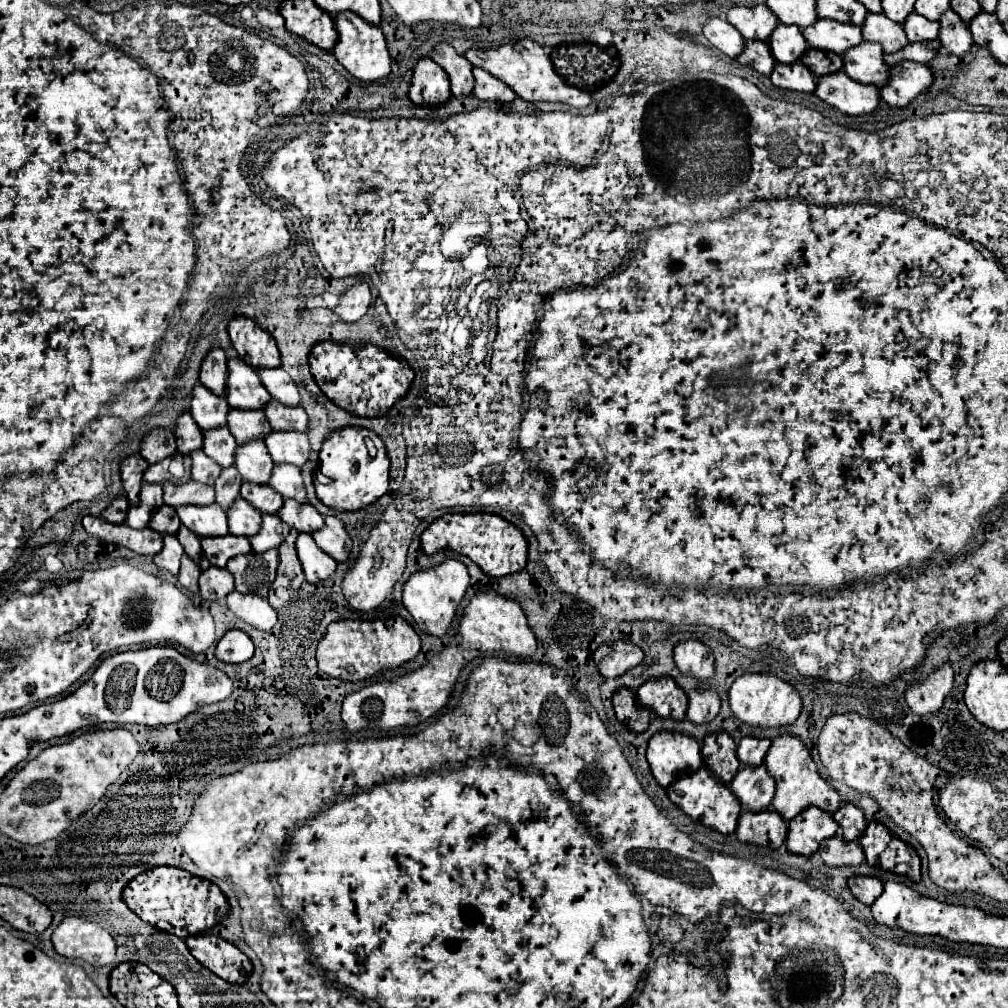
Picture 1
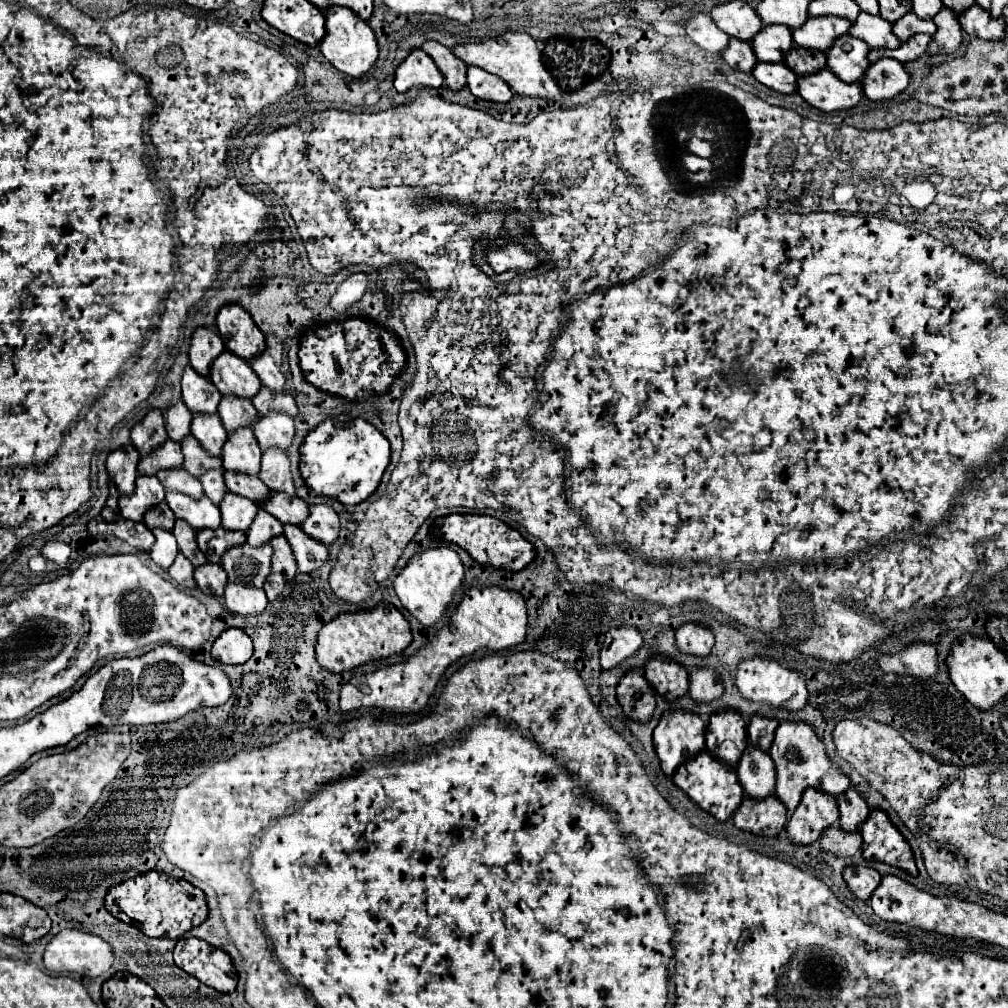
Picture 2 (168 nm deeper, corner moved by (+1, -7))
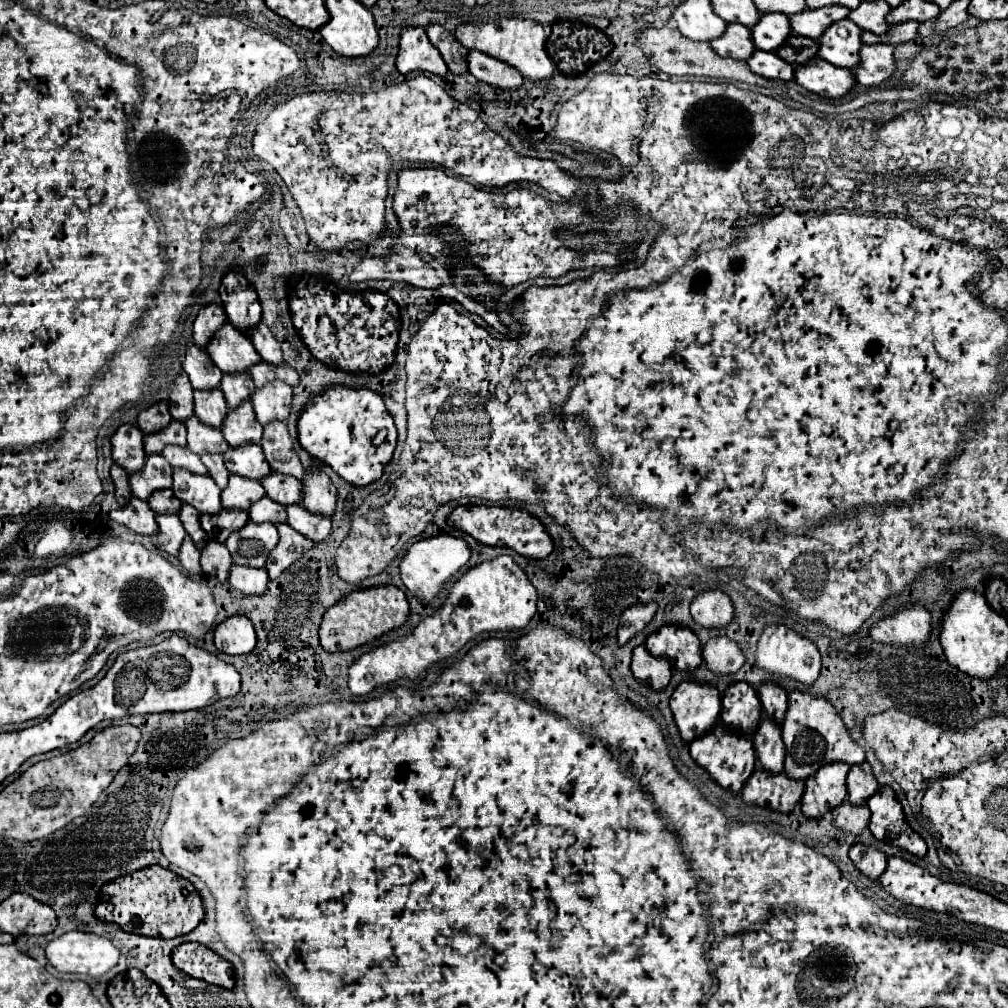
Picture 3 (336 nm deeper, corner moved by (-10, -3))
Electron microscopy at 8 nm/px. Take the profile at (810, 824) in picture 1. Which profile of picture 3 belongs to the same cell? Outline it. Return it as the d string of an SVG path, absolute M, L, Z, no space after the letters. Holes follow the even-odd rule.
M834 763L818 769L818 773L806 779L806 789L800 799L802 813L808 819L824 817L830 809L842 805L846 799L846 775L848 765Z

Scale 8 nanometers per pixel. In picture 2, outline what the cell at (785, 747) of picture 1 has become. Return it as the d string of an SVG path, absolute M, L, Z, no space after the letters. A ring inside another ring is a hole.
M783 721L775 731L775 739L769 749L769 755L771 755L771 759L775 763L775 771L777 771L775 793L783 801L783 805L787 807L789 813L795 809L795 805L799 805L803 789L807 789L807 787L815 787L815 789L839 795L839 793L843 793L843 789L847 789L851 785L849 777L827 757L825 745L821 743L821 739L817 737L815 729L809 723Z

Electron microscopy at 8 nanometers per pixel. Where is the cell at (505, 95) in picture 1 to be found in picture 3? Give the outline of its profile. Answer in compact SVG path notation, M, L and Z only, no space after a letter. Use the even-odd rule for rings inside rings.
M480 51L468 53L468 71L476 79L480 79L496 89L518 89L524 81L524 77L518 73L518 69L506 65L504 61L488 57Z

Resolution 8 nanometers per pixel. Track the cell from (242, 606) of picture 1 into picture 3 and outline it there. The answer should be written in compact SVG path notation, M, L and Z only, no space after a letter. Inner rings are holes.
M234 565L230 569L230 577L228 577L228 583L236 591L240 591L240 593L244 593L248 597L266 593L268 581L270 579L268 579L266 569L252 569L252 567L240 567L240 565Z

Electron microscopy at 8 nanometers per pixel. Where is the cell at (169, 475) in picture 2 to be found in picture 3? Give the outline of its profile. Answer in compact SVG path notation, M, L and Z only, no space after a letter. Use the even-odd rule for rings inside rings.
M166 447L162 451L162 457L166 457L166 461L172 465L172 467L180 467L180 469L188 469L190 473L198 473L198 475L206 475L206 469L204 469L204 463L200 461L198 455L190 453L188 447Z

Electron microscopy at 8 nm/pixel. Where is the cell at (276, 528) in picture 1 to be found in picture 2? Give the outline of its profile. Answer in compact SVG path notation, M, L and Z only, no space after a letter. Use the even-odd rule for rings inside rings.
M261 507L257 511L251 527L245 531L247 543L255 545L255 547L263 545L265 541L269 541L269 539L273 539L273 537L277 537L281 533L283 533L283 525L273 515L269 515L267 511L263 511Z

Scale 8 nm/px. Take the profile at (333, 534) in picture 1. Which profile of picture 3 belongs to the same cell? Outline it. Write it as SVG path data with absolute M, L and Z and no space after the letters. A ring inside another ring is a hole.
M312 473L302 479L304 483L304 507L320 517L334 517L336 509L336 487L324 473Z

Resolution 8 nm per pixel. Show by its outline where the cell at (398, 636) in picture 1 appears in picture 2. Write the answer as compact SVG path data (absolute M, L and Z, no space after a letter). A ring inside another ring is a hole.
M381 601L373 609L357 611L357 613L341 613L327 621L315 643L315 657L323 669L333 673L343 673L355 669L363 663L389 657L393 653L401 653L411 643L411 629L407 619L395 609L395 605Z

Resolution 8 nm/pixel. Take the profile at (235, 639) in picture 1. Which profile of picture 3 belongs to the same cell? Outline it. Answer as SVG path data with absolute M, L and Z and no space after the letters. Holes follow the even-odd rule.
M236 615L236 617L222 621L216 627L214 643L220 653L246 655L256 647L258 639L256 639L256 631L254 631L250 619L244 615Z

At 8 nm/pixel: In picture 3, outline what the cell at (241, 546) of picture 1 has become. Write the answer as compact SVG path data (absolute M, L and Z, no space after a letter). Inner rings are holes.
M222 509L220 515L202 515L200 517L202 529L208 533L208 537L212 541L220 541L220 543L224 543L228 539L228 535L234 533L236 529L242 529L248 521L250 521L248 511L226 511L226 509Z

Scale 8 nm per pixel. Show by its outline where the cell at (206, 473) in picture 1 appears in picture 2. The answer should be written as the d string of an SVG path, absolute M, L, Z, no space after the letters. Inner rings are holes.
M193 435L181 441L181 449L183 449L183 467L191 475L201 477L203 469L221 469L221 457L207 453Z

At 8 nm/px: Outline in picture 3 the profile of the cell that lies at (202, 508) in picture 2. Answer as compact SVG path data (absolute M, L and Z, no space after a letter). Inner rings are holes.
M174 469L174 495L192 505L200 515L214 515L222 511L220 503L220 487L214 485L212 477L200 477L186 469Z

